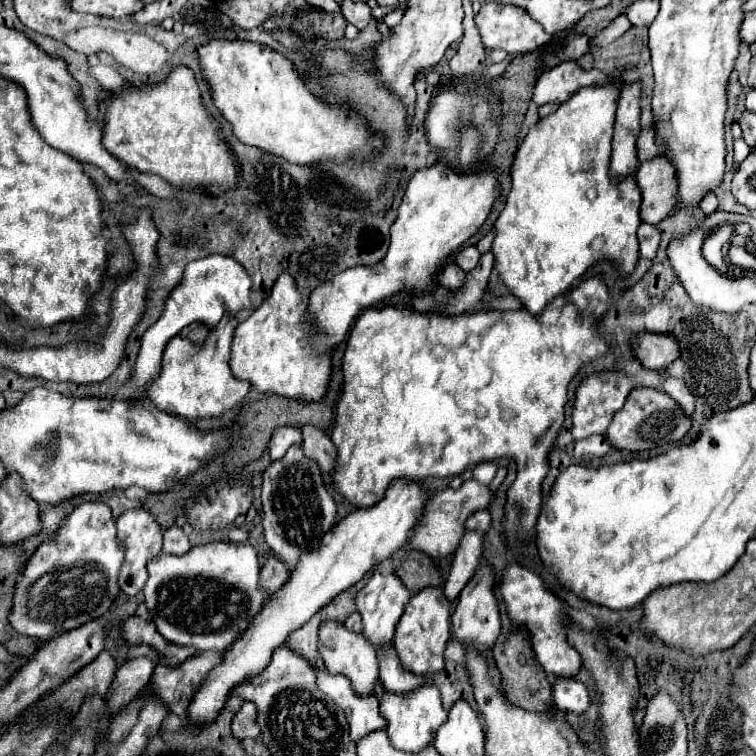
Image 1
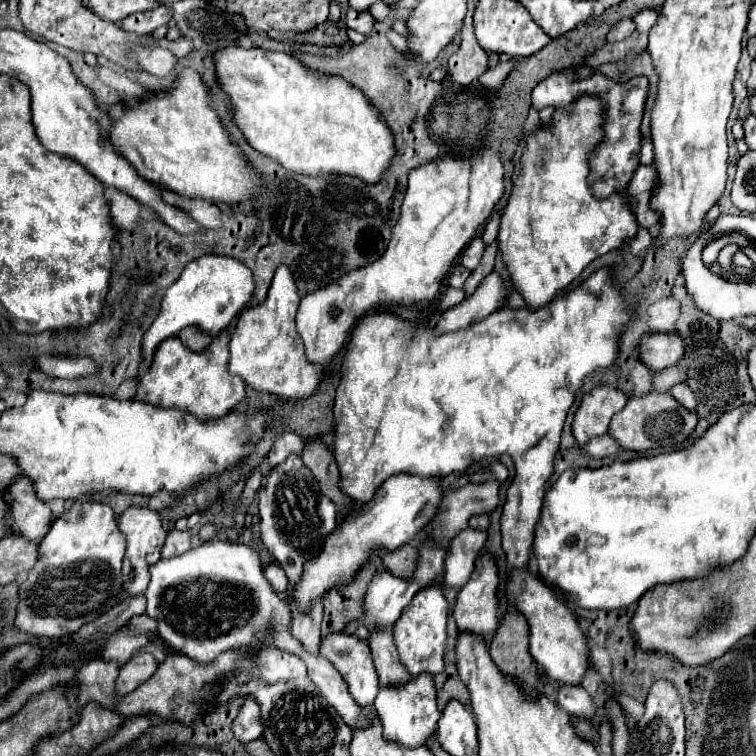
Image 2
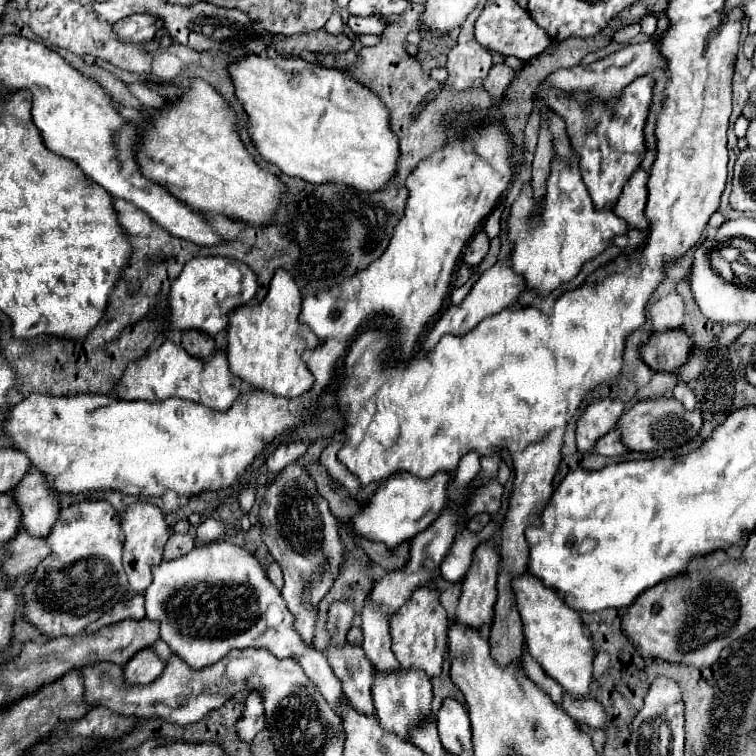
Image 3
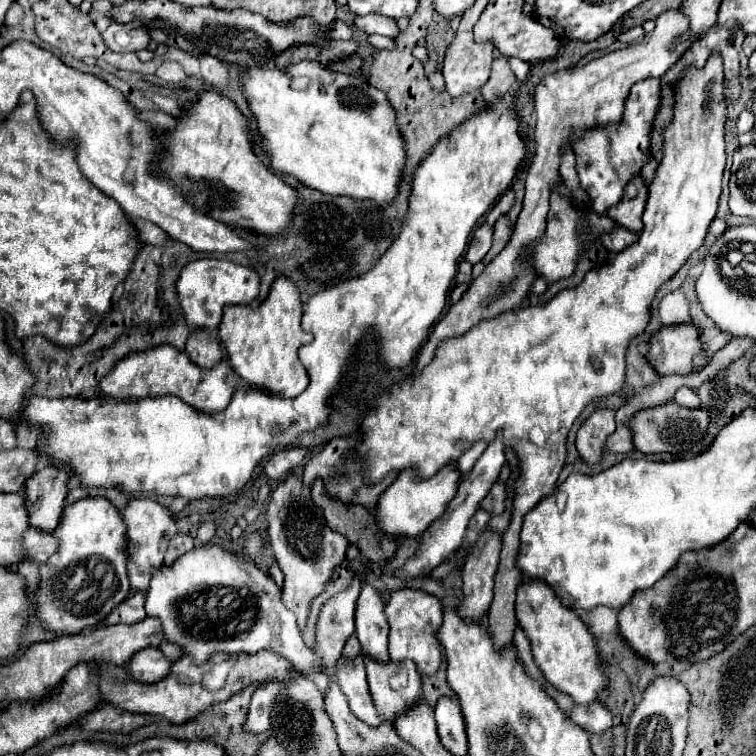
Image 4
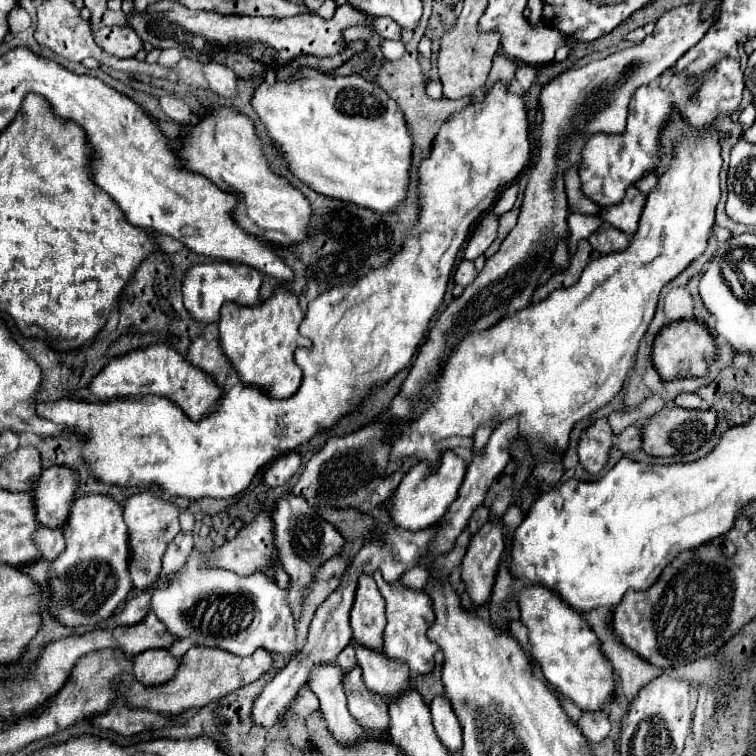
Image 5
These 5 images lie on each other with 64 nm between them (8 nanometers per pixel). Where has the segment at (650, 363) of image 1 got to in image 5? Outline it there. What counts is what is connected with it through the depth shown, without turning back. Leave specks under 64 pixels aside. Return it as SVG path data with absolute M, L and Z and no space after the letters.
M678 320L666 324L654 340L652 362L662 380L680 380L680 378L706 378L710 366L716 360L716 340L708 326L700 320Z

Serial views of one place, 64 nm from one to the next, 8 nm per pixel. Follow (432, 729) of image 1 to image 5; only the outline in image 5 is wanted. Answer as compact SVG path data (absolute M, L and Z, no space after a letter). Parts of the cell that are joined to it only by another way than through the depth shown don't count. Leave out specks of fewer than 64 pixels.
M354 644L354 650L364 684L372 692L380 694L384 700L392 700L410 688L410 670L402 660L386 658L380 650L372 650L362 644Z

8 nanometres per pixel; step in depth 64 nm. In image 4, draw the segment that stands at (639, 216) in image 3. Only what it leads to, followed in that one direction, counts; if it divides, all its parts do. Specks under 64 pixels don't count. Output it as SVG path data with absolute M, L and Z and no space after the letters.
M636 176L624 190L624 198L606 210L606 216L612 218L614 222L618 222L620 226L632 230L632 232L640 232L642 230L642 212L644 212L644 204L648 198L648 190L646 184L642 182L640 176Z

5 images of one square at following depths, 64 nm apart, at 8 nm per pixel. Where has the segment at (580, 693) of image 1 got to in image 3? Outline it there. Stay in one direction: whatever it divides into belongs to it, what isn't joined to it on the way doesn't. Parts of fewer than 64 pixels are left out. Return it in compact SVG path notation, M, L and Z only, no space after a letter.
M564 694L562 708L576 722L582 722L582 724L592 726L592 728L604 728L606 726L608 714L606 714L604 706L594 698L576 700L576 698L570 698L570 694Z

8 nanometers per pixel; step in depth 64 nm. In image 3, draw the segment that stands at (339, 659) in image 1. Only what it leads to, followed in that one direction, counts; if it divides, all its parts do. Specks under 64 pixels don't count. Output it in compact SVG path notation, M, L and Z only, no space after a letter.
M338 646L328 650L328 662L336 674L336 678L342 682L342 690L346 698L350 700L352 708L358 714L374 716L374 704L370 694L370 670L372 664L364 656L360 646Z

